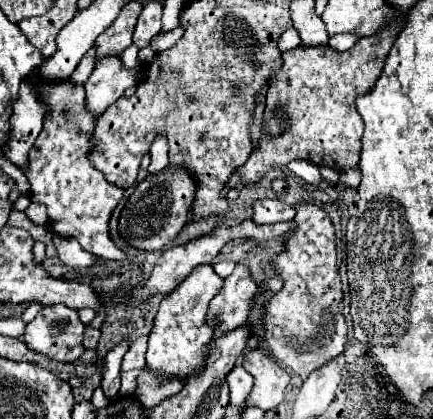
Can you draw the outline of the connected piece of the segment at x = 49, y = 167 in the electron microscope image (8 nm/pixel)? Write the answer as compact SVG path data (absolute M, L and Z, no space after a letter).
M61 82L61 86L49 90L51 114L45 118L43 132L37 136L37 142L29 152L29 174L25 174L31 184L31 202L45 204L49 228L61 236L75 238L83 250L101 258L125 260L125 254L111 242L107 228L109 216L121 200L123 190L109 184L87 160L87 152L91 150L89 134L93 132L95 118L81 108L83 96L83 86L73 86L71 82Z

